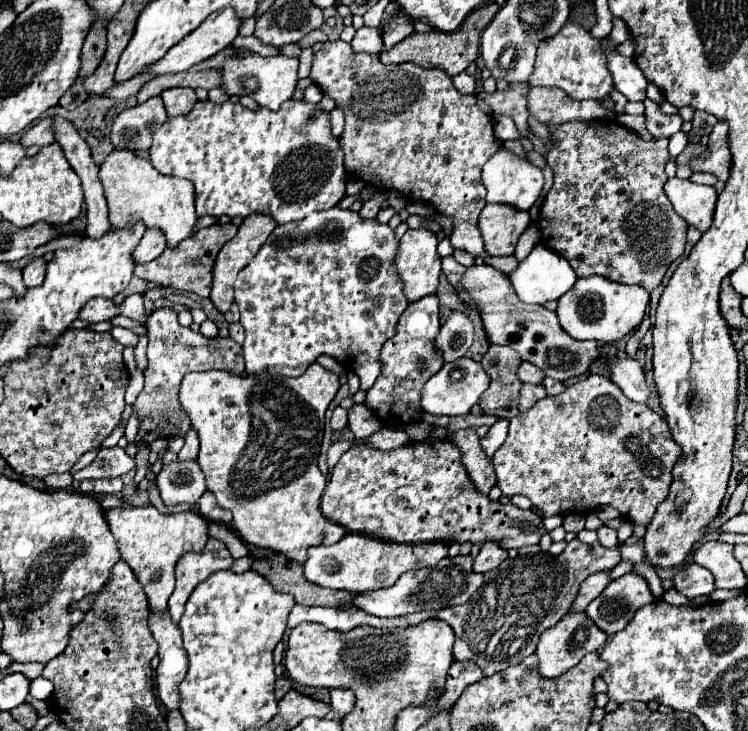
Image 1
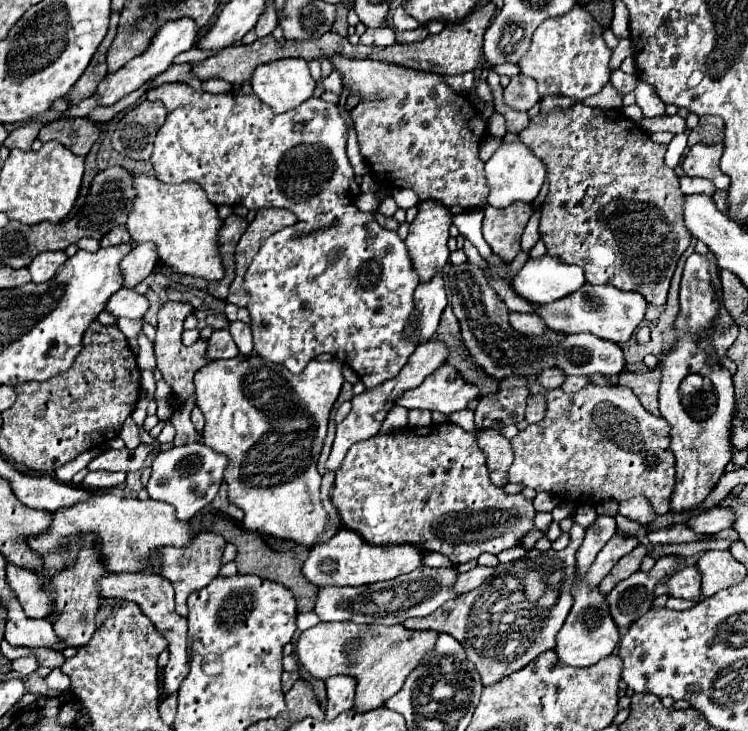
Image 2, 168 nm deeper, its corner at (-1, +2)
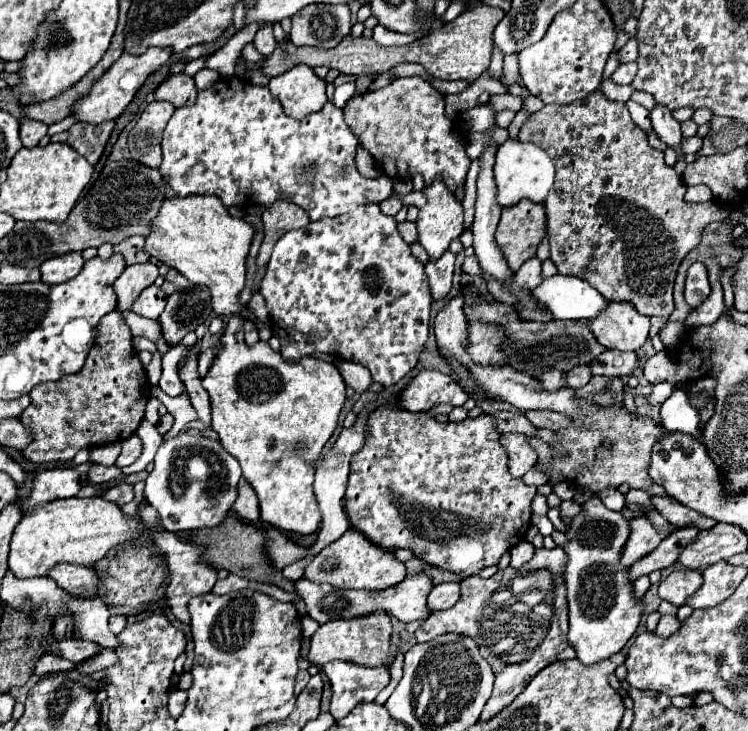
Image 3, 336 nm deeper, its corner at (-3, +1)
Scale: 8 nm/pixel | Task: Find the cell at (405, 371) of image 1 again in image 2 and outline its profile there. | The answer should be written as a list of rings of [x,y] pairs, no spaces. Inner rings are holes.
[[[437,272],[429,282],[423,282],[415,290],[415,306],[421,312],[417,330],[407,328],[405,336],[407,338],[417,338],[419,342],[427,342],[437,326],[441,312],[447,306],[447,294],[445,294],[445,284],[443,284],[443,272]]]

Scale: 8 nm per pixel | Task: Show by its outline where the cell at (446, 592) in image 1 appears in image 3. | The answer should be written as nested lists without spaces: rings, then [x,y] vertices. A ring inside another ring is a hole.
[[[423,573],[409,575],[401,583],[393,585],[389,589],[381,589],[381,591],[337,589],[337,587],[325,585],[325,583],[311,583],[307,579],[299,579],[295,589],[303,597],[303,601],[307,603],[307,613],[311,613],[311,617],[317,623],[327,623],[327,621],[333,621],[333,619],[339,619],[339,617],[341,619],[357,619],[357,617],[371,615],[375,611],[387,611],[391,617],[397,617],[401,623],[423,621],[431,615],[431,611],[427,607],[427,595],[433,589],[433,579],[423,575]]]

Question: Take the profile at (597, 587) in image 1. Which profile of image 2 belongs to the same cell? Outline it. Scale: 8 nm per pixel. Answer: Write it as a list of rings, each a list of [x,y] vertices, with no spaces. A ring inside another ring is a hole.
[[[639,544],[631,554],[627,554],[625,558],[621,558],[621,560],[615,564],[615,568],[603,578],[603,582],[599,584],[599,588],[601,588],[605,594],[611,592],[621,580],[629,578],[631,574],[635,574],[635,572],[641,568],[641,562],[643,562],[643,558],[645,558],[647,554],[649,554],[647,546]]]

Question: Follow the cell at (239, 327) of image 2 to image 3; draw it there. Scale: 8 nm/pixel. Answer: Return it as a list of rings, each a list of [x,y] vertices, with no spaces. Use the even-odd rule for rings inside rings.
[[[189,195],[185,199],[181,197],[167,197],[163,199],[163,205],[159,207],[157,217],[151,223],[151,233],[145,237],[145,251],[159,259],[161,263],[165,263],[167,267],[177,269],[185,279],[189,279],[195,285],[207,285],[211,291],[211,305],[213,311],[217,315],[239,315],[244,319],[243,331],[245,331],[245,343],[247,345],[255,345],[259,343],[259,331],[255,327],[255,323],[250,318],[242,315],[243,307],[247,309],[239,301],[239,291],[245,285],[245,257],[251,245],[255,229],[245,223],[243,219],[235,219],[227,213],[227,209],[223,207],[221,199],[217,199],[215,195]]]

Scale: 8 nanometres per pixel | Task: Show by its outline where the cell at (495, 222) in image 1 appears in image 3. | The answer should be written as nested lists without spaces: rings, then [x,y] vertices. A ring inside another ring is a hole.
[[[521,199],[521,203],[501,211],[495,241],[513,271],[517,271],[529,257],[535,255],[543,235],[545,207],[541,203]]]

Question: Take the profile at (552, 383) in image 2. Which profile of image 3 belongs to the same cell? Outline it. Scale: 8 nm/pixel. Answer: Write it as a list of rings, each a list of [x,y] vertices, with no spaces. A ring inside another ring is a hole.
[[[577,365],[577,367],[573,367],[569,373],[565,373],[565,383],[567,383],[567,387],[571,387],[571,389],[583,387],[589,379],[591,379],[591,371],[589,371],[587,365]]]

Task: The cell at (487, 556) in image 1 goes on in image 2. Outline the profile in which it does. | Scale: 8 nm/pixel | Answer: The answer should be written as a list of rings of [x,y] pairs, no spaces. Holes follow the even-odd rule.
[[[477,566],[477,568],[473,568],[471,572],[465,572],[465,574],[459,574],[457,576],[457,580],[455,580],[455,584],[453,584],[453,590],[455,590],[455,594],[467,594],[467,592],[471,592],[471,590],[475,590],[475,588],[479,588],[491,574],[495,572],[495,568],[485,568],[485,566]]]

